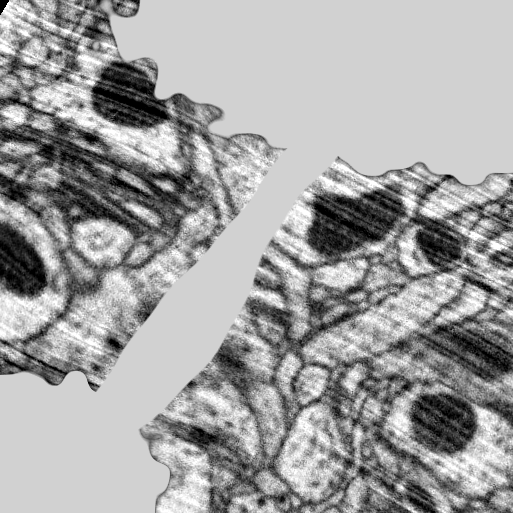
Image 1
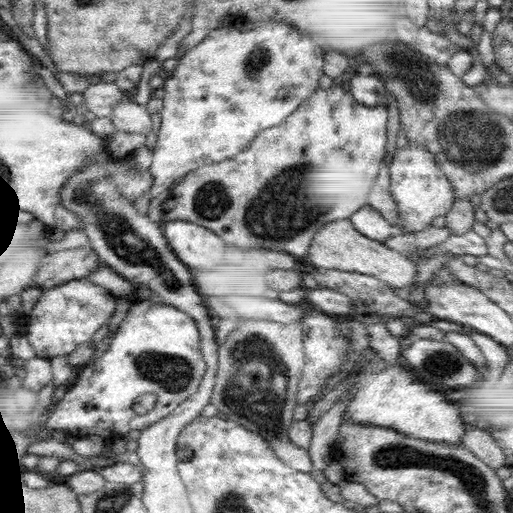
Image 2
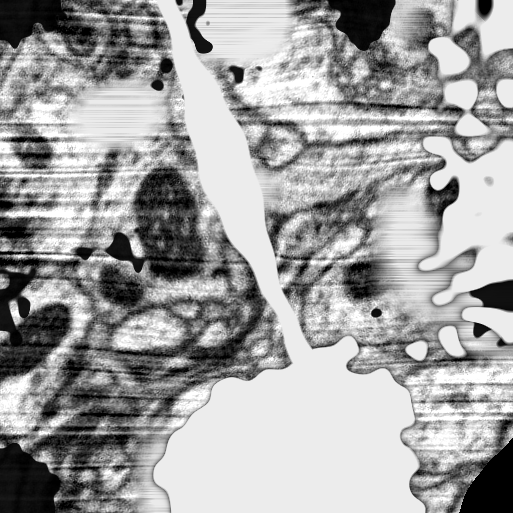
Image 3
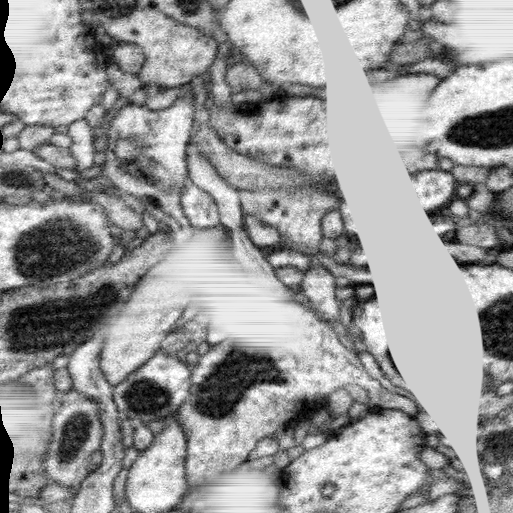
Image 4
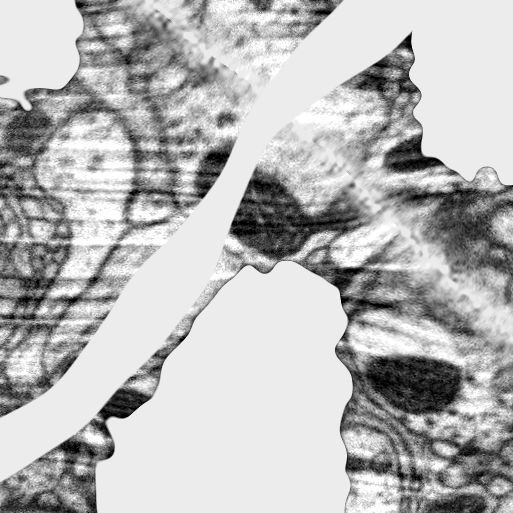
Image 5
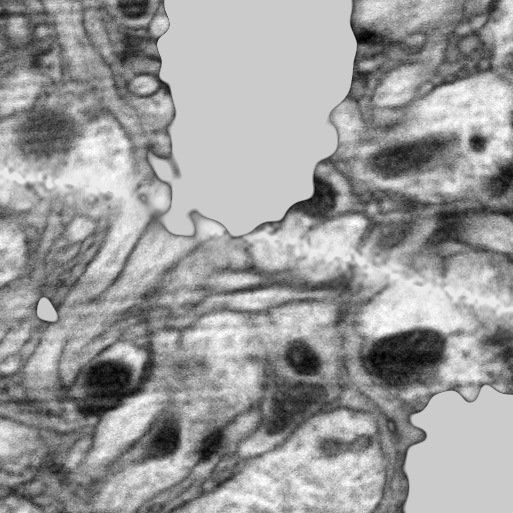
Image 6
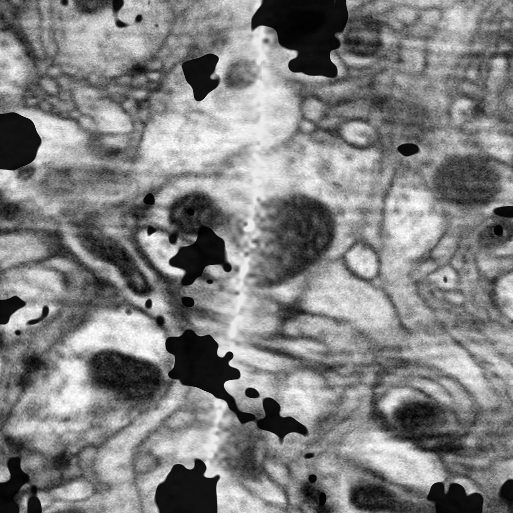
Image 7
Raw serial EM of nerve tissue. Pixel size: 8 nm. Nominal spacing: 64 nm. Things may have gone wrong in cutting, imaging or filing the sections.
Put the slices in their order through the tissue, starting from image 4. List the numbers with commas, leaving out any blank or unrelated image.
4, 1, 3, 5, 6, 7, 2

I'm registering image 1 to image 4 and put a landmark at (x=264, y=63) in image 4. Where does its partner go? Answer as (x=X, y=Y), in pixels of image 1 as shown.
(x=199, y=470)

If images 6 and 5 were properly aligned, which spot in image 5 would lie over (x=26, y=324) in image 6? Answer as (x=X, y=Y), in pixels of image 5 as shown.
(x=9, y=321)

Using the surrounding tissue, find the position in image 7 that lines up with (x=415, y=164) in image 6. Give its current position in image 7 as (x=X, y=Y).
(x=86, y=185)

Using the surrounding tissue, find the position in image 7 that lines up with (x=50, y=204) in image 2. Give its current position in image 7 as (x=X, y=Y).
(x=21, y=183)

